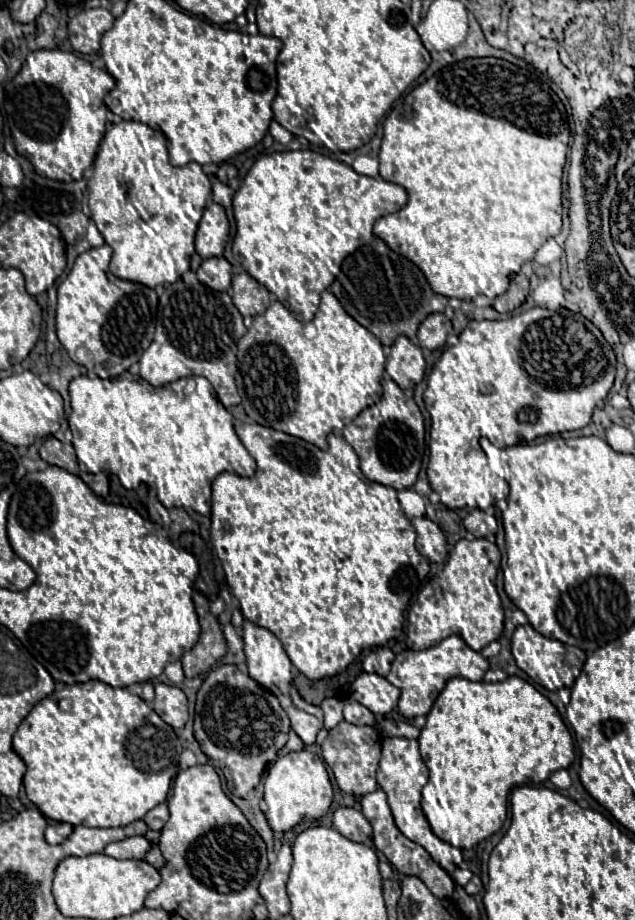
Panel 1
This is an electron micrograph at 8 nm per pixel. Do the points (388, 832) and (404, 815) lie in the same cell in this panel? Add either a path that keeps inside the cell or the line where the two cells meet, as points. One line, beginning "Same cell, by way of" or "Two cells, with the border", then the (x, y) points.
Two cells, with the border (379, 786), (387, 795), (388, 805), (390, 806), (396, 827), (410, 841), (424, 847), (430, 854), (430, 857), (442, 869), (451, 874)

